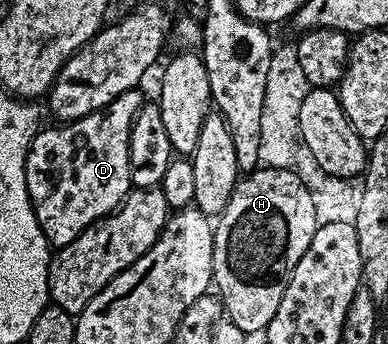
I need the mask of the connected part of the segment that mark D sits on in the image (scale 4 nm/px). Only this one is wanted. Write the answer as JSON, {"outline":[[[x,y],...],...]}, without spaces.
{"outline":[[[135,88],[116,96],[112,104],[75,122],[39,129],[26,157],[26,187],[36,220],[51,247],[67,246],[80,232],[126,199],[132,187],[128,172],[128,140],[144,97]]]}

